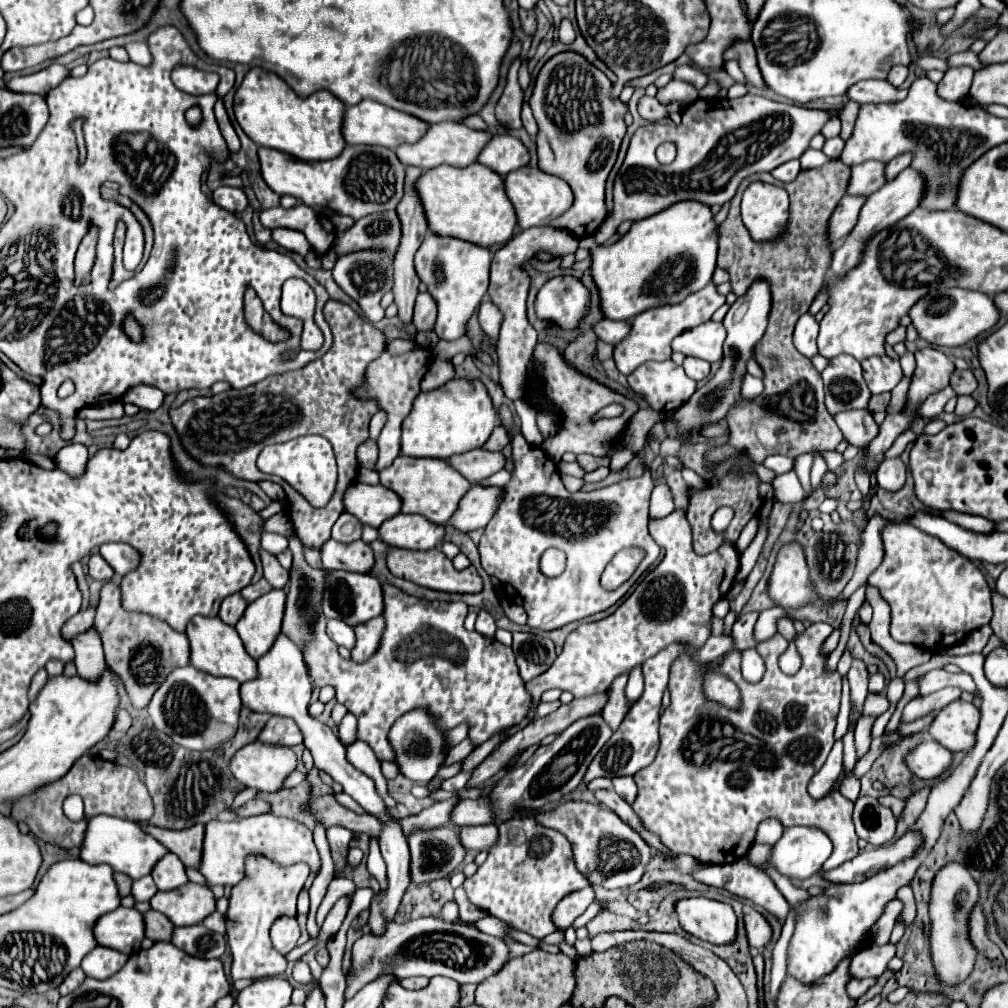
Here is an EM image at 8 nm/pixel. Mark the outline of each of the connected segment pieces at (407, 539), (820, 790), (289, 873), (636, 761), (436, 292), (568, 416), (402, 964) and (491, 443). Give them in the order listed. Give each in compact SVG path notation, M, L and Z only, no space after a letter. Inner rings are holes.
M397 514L379 528L379 538L395 548L429 550L445 542L445 526L415 514Z
M837 740L833 744L833 750L831 750L827 762L823 764L823 768L811 778L809 794L813 798L823 798L829 792L829 788L833 786L833 782L837 780L841 768L843 768L843 740Z
M249 856L245 868L247 868L247 878L237 886L233 886L229 898L229 912L225 916L227 942L233 952L233 966L231 966L233 980L267 978L267 976L277 976L285 970L287 966L285 956L275 952L267 932L279 916L297 916L297 908L295 908L297 894L301 892L309 876L309 866L305 864L283 868L263 856Z
M671 644L669 648L659 652L655 658L651 658L643 664L645 692L631 706L631 710L627 712L627 716L621 722L619 730L609 738L607 746L595 756L595 760L591 762L589 770L585 774L585 782L593 780L597 776L607 776L607 778L633 776L635 772L639 772L641 768L651 764L651 760L655 760L657 750L659 750L659 712L661 712L661 698L667 690L667 672L669 672L671 662L681 654L681 650L683 648L679 644Z
M433 232L425 236L415 254L415 272L437 302L439 314L433 330L441 340L457 340L467 334L467 322L489 288L489 264L489 248L467 244L465 240L455 240L453 236L435 236Z
M537 344L535 348L535 354L533 354L537 360L541 360L545 364L545 390L549 394L549 398L559 406L559 410L563 412L563 420L561 420L561 430L557 432L557 436L553 438L547 438L541 448L543 452L553 458L555 462L561 460L561 456L565 452L573 452L573 454L593 454L593 456L607 456L607 444L617 440L627 424L627 420L637 412L637 404L633 400L627 400L625 396L609 390L607 386L595 382L595 380L589 380L587 376L579 374L577 370L573 370L571 366L565 364L565 360L561 358L561 354L549 346L549 344ZM609 404L621 404L625 408L625 412L617 418L601 418L597 420L595 424L591 422L591 416L597 414L601 408L609 406Z
M427 916L403 924L391 922L385 934L379 938L361 934L353 944L353 960L355 974L347 978L347 1000L383 972L395 974L399 980L407 976L447 976L461 984L481 984L489 976L495 976L495 972L509 962L509 946L503 938L485 934L471 922L445 922L441 918Z
M499 424L499 426L493 430L491 438L485 442L485 448L487 448L487 450L503 450L503 448L509 444L509 440L511 440L509 432L503 430L503 426Z

